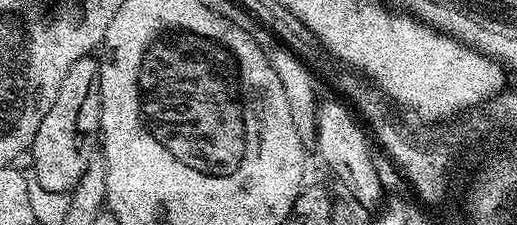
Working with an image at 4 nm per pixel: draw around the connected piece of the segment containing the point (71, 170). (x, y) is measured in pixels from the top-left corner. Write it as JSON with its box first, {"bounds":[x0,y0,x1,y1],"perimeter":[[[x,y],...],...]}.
{"bounds":[30,90,100,194],"perimeter":[[[96,90],[92,98],[64,98],[64,102],[54,100],[50,112],[42,119],[42,125],[34,136],[30,147],[34,181],[42,184],[46,192],[68,194],[82,180],[86,168],[98,150],[100,123],[96,120]]]}

